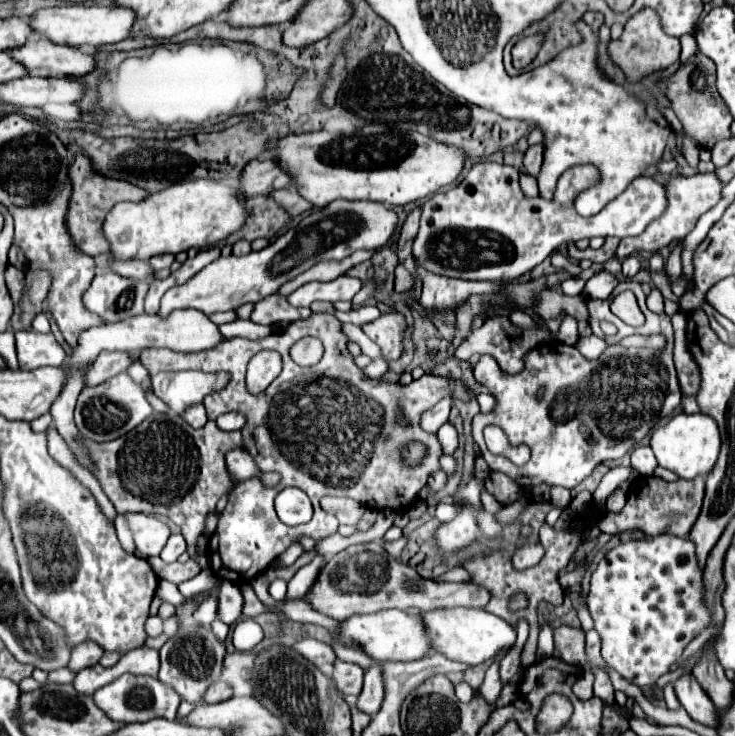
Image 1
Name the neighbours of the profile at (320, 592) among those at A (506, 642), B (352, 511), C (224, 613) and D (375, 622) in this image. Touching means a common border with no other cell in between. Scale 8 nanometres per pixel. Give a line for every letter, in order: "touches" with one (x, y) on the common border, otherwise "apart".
A: touches (453, 607)
B: apart
C: apart
D: touches (379, 611)

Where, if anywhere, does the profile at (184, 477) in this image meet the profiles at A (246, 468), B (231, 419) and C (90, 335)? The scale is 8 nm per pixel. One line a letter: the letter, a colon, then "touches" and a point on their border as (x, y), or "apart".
A: touches (226, 463)
B: touches (225, 430)
C: touches (90, 455)

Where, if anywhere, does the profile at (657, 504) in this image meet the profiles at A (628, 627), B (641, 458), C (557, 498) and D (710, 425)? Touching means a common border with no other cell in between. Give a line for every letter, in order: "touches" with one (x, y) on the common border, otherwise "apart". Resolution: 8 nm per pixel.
A: touches (666, 532)
B: touches (645, 475)
C: apart
D: touches (692, 479)

